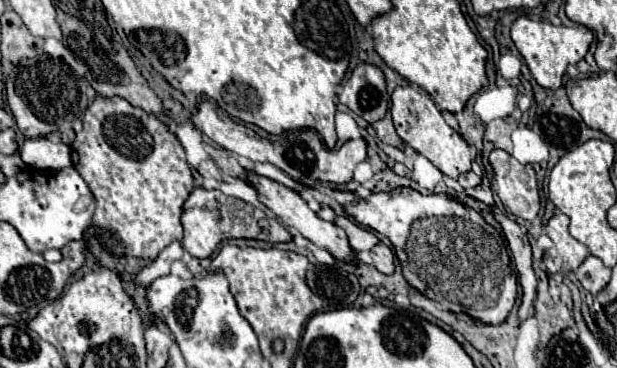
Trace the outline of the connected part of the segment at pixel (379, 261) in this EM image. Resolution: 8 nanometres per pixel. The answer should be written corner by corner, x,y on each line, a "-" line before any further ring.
378,243
372,251
370,251
370,255
372,255
372,265
380,271
380,273
384,273
384,275
392,275
394,273
394,253
390,247
386,247
384,243

